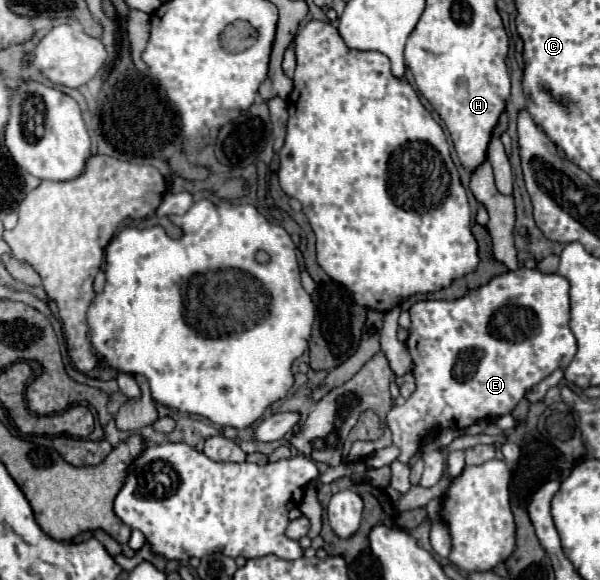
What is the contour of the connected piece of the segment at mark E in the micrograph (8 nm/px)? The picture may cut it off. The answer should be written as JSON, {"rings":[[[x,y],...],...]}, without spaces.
{"rings":[[[517,269],[517,271],[507,271],[499,277],[493,277],[487,285],[481,285],[477,289],[471,289],[467,291],[467,295],[463,295],[461,299],[455,299],[455,301],[417,301],[411,309],[411,329],[409,329],[409,337],[407,337],[407,349],[411,353],[411,359],[413,359],[413,377],[415,377],[415,383],[417,383],[417,389],[415,393],[405,401],[403,407],[399,405],[393,405],[389,415],[387,415],[387,425],[393,433],[393,443],[401,447],[401,455],[399,455],[399,461],[407,463],[407,459],[419,449],[421,441],[425,439],[425,435],[437,431],[437,429],[465,429],[469,427],[473,421],[481,421],[481,419],[491,419],[491,417],[501,417],[501,415],[507,415],[511,413],[511,409],[527,395],[527,391],[537,385],[539,381],[543,381],[545,377],[549,377],[555,369],[565,369],[575,351],[577,351],[577,343],[575,343],[575,337],[571,333],[571,327],[569,327],[569,281],[557,273],[541,273],[537,269]]]}

